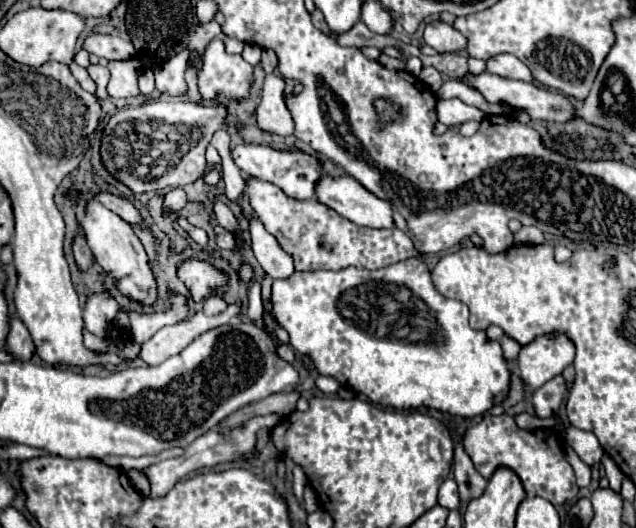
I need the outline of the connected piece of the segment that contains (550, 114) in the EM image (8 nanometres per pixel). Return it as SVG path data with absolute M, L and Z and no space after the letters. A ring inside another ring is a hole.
M482 72L480 76L472 76L468 74L464 80L464 84L476 88L488 102L496 102L496 104L508 104L512 108L518 108L518 110L524 110L528 112L534 120L544 120L544 122L568 122L576 116L576 110L572 106L572 102L568 100L568 96L560 94L560 92L552 92L544 86L536 86L536 84L530 84L530 82L518 82L518 80L508 80L508 78L500 78L496 74L490 74L490 72Z

